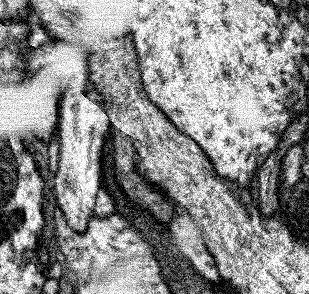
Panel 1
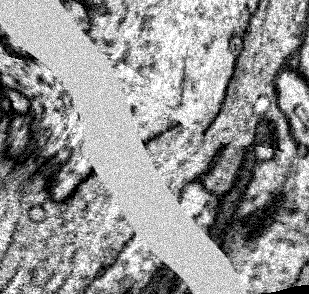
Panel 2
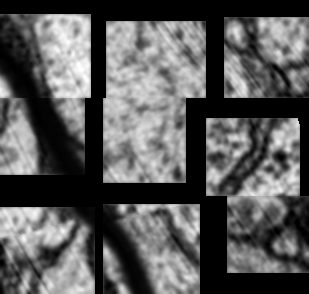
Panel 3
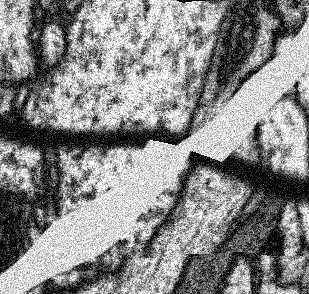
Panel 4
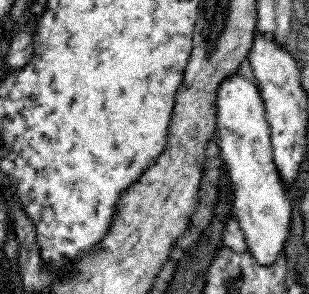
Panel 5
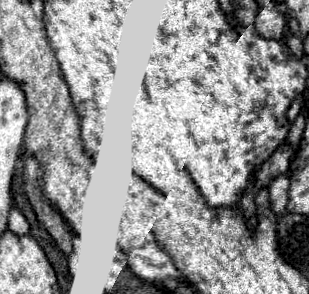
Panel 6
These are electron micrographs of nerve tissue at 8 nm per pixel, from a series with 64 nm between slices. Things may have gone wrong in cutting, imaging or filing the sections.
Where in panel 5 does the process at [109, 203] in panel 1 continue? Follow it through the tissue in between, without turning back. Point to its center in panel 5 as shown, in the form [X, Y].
[233, 238]

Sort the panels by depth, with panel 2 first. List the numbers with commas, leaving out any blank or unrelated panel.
2, 6, 1, 5, 4, 3

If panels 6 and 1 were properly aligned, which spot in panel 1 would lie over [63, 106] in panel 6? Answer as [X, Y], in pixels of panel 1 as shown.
[126, 59]

